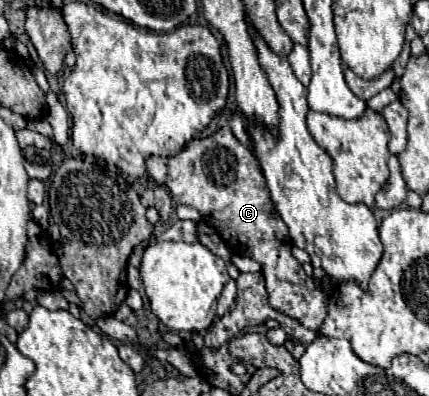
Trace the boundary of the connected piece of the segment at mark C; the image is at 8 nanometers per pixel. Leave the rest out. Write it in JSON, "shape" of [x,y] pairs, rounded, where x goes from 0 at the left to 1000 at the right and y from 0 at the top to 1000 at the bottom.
{"shape":[[[517,323],[490,348],[443,354],[429,379],[401,399],[345,394],[340,434],[368,465],[396,475],[410,515],[429,510],[457,525],[471,556],[513,591],[545,641],[583,646],[611,672],[625,763],[639,783],[695,808],[709,828],[746,828],[760,803],[765,747],[727,722],[727,702],[713,697],[704,667],[676,641],[681,606],[629,505],[606,414],[587,379],[550,354],[536,323]]]}

